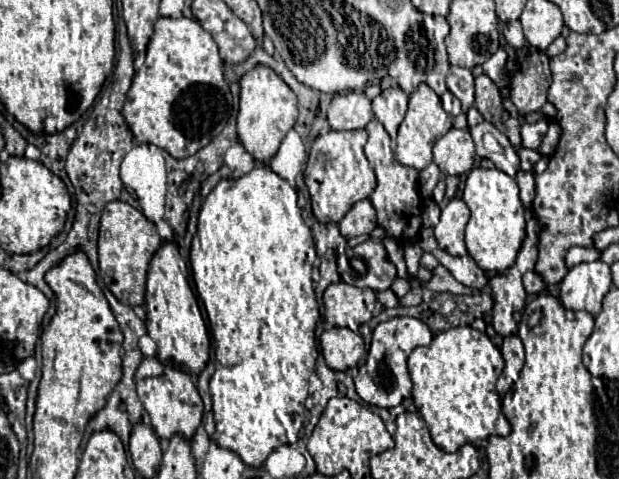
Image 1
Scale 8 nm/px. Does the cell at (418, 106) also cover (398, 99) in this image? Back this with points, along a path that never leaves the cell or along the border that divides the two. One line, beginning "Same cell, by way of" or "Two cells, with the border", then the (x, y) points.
Two cells, with the border (393, 141), (397, 138), (398, 128), (400, 127), (400, 124), (404, 121), (404, 116), (406, 115), (409, 102), (409, 95)

